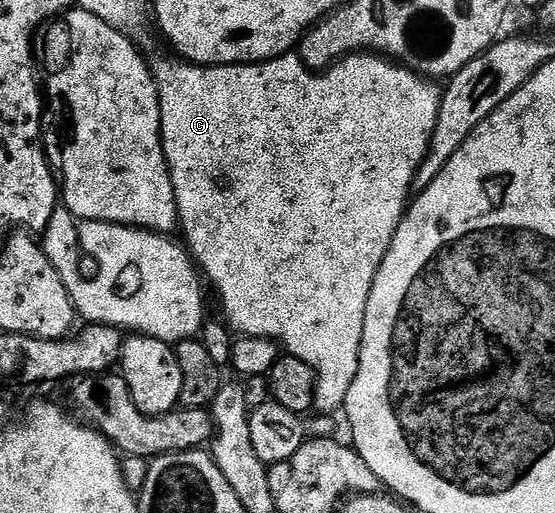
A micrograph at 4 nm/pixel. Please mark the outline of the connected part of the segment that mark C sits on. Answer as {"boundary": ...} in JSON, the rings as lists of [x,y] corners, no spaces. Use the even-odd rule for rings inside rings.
{"boundary":[[[296,53],[269,59],[267,63],[239,63],[229,67],[187,63],[178,57],[169,58],[153,60],[152,70],[160,97],[162,148],[172,177],[172,189],[176,193],[180,231],[186,234],[185,246],[200,268],[205,282],[209,286],[211,283],[218,290],[218,299],[226,314],[225,322],[239,336],[273,339],[284,348],[285,354],[294,355],[308,364],[318,375],[314,394],[315,408],[319,412],[334,411],[337,407],[339,410],[346,402],[348,389],[352,389],[352,381],[356,381],[368,293],[411,202],[416,173],[430,152],[436,117],[440,113],[442,91],[434,84],[437,82],[427,76],[419,75],[409,67],[377,53],[344,55],[320,72],[306,67]]]}

